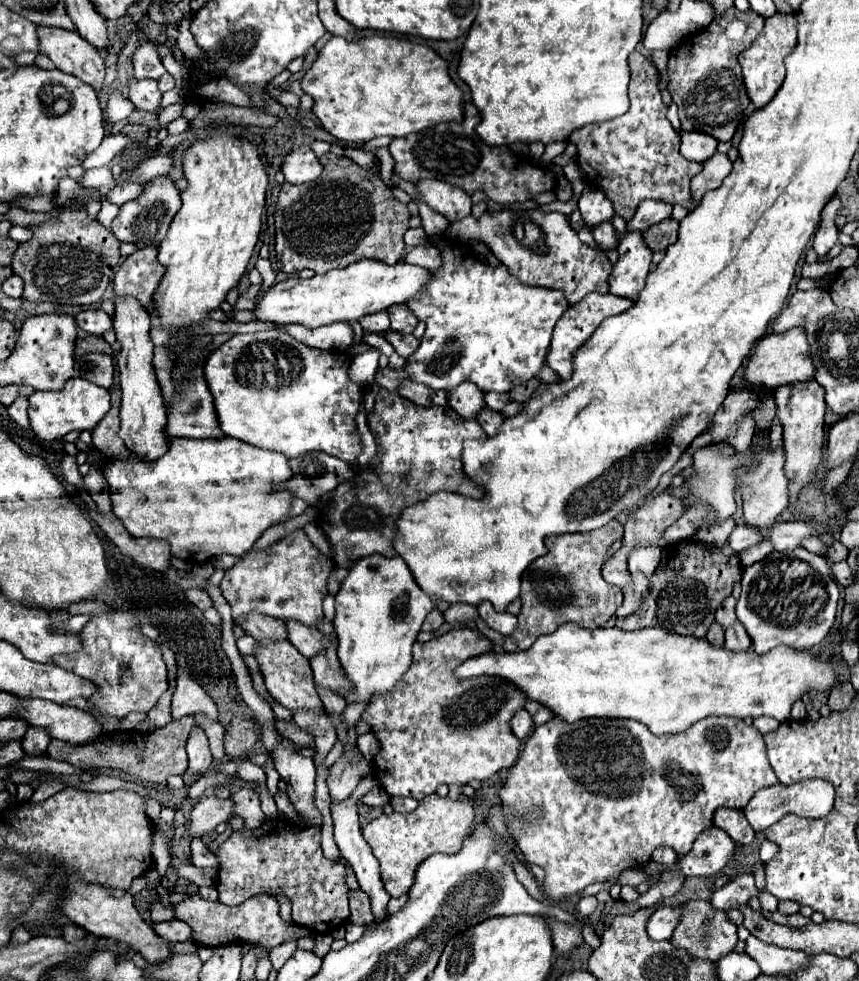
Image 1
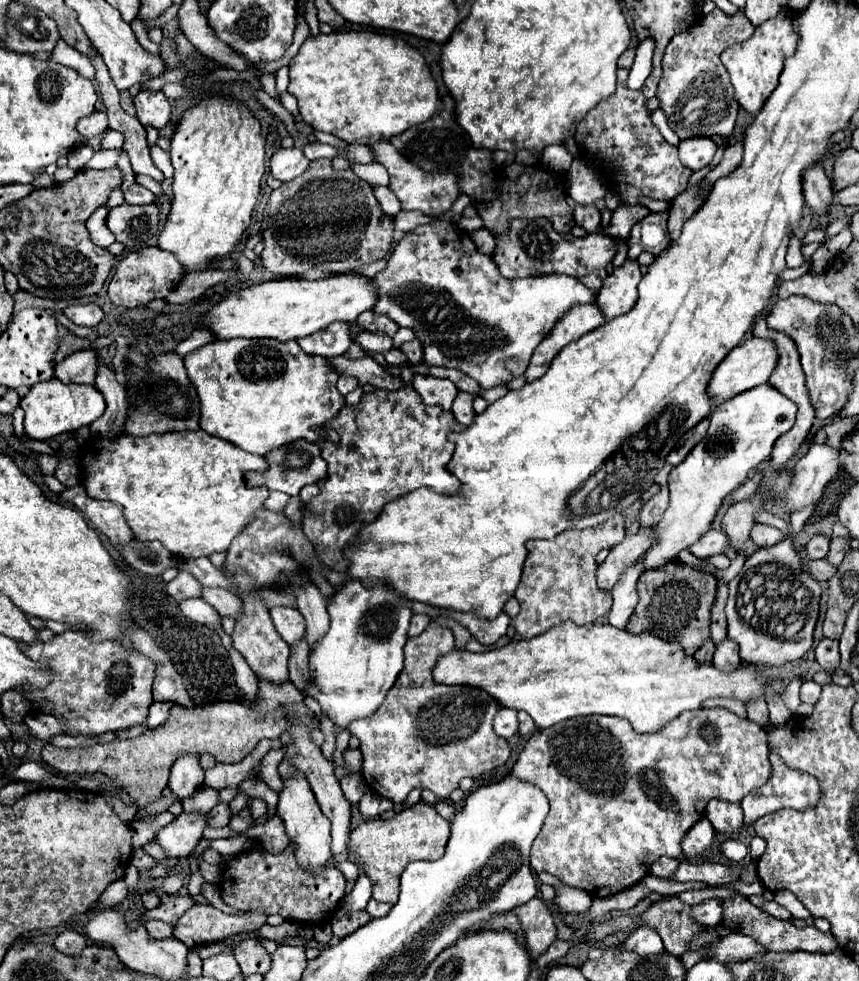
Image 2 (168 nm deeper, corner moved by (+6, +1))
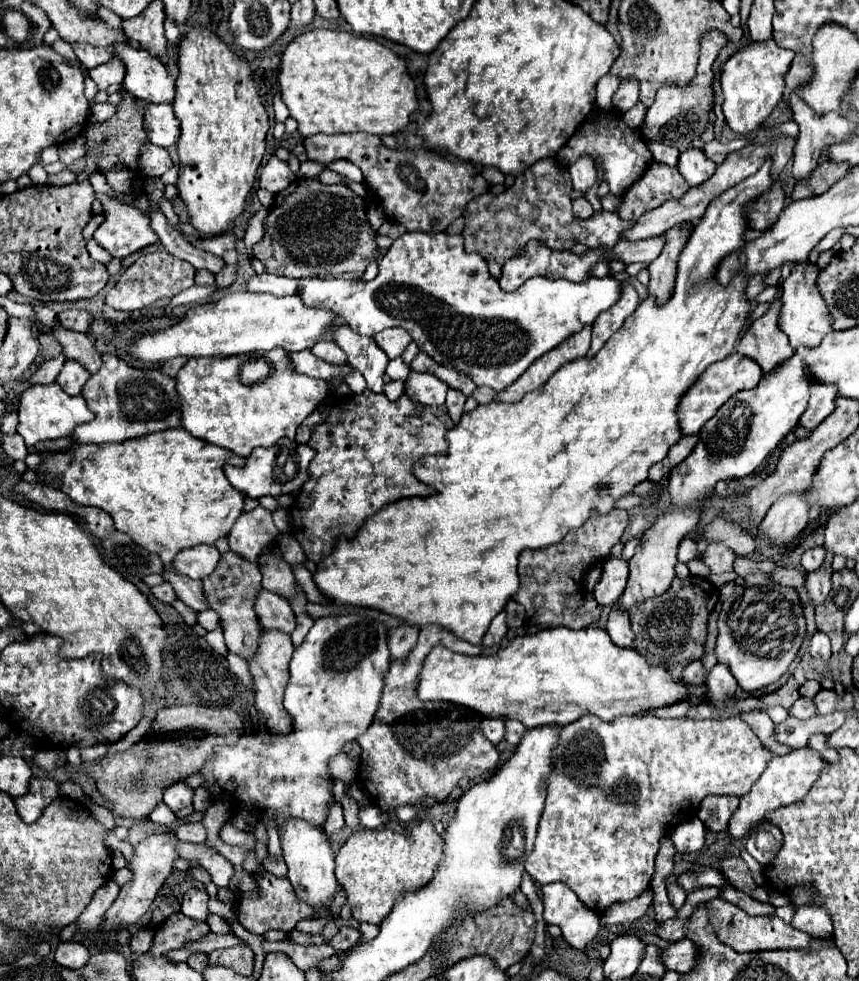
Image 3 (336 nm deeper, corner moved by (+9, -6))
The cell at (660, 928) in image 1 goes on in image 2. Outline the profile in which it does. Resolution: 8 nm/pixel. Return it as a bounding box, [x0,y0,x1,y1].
[621,926,663,956]

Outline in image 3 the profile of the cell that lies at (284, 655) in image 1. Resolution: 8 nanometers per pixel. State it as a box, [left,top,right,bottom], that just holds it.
[202,551,262,659]

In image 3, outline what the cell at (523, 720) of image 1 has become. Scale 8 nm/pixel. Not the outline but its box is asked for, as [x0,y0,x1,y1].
[480,719,504,743]

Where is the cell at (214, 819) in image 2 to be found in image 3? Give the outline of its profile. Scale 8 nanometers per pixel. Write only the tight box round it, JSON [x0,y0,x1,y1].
[174,823,206,843]

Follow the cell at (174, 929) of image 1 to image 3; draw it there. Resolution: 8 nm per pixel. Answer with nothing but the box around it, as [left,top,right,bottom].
[130,929,154,953]

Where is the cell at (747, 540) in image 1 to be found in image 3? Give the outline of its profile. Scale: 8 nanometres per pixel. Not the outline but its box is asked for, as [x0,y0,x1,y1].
[678,537,698,563]

